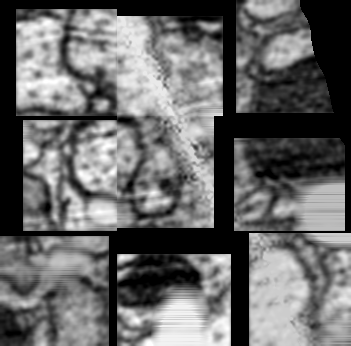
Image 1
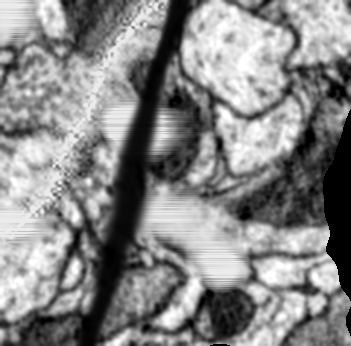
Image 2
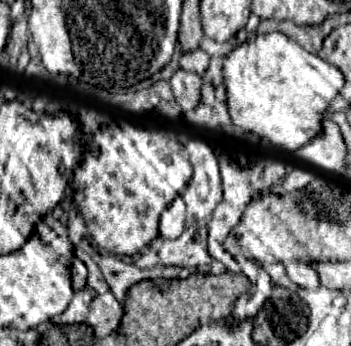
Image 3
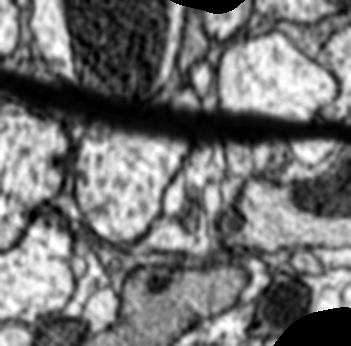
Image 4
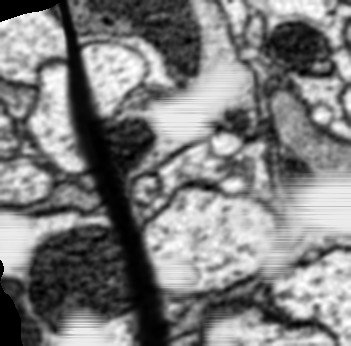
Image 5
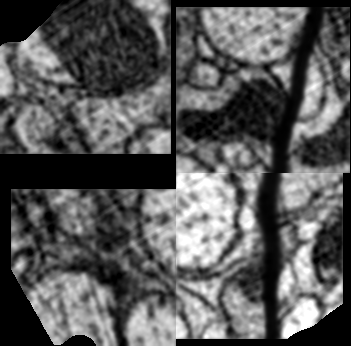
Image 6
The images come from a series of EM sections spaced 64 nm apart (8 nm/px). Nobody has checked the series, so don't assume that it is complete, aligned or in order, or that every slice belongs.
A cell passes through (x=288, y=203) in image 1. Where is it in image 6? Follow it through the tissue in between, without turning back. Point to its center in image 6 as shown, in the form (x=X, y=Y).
(x=205, y=50)

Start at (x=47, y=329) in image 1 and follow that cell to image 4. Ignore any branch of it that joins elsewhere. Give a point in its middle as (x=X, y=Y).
(x=304, y=261)

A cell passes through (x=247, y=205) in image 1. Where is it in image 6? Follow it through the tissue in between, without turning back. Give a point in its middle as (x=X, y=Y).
(x=204, y=74)

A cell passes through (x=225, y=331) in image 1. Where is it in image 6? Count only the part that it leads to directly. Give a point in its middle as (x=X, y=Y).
(x=253, y=18)

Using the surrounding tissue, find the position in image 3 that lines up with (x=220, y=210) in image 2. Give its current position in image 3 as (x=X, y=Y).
(x=298, y=209)

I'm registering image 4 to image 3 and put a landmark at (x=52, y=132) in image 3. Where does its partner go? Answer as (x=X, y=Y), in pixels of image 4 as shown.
(x=54, y=122)

